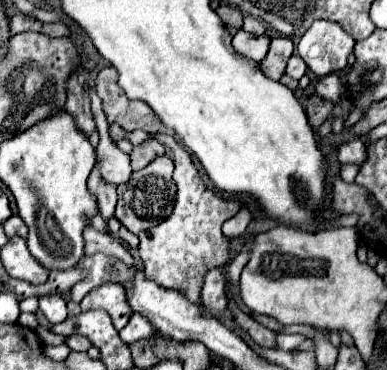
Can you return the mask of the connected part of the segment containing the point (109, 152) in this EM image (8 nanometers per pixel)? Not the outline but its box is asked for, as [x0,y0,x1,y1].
[90,88,132,184]

